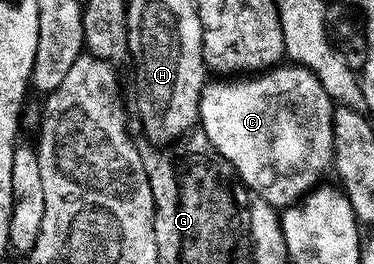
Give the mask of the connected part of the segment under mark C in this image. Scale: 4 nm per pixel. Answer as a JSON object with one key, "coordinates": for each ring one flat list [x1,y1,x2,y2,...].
{"coordinates":[[277,66,267,74,256,74,251,78,236,78,231,82,220,82,224,84,209,83,205,87,200,98,200,118,199,123,202,125,202,131,206,134,209,142,215,146,215,150,220,156,228,160,237,173,240,182,244,184,247,189,250,189,256,194,261,188,264,188,262,194,271,206,275,208,285,208,297,202,301,196,305,195,309,190,317,187,321,183,320,175,324,171,329,171,332,162,332,114,334,111,334,102,326,94,323,86,318,82,318,78,314,73,308,71,306,68,299,66]]}

